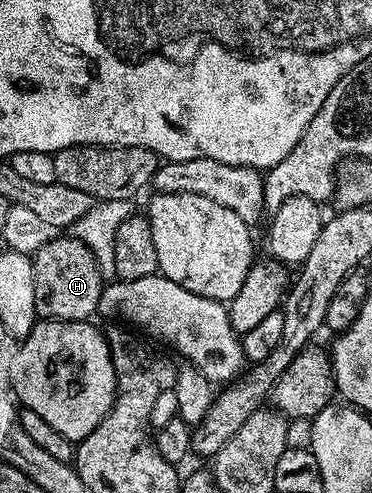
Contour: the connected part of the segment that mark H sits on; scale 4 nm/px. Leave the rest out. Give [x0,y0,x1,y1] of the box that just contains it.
[34,236,104,322]

